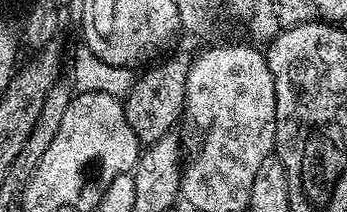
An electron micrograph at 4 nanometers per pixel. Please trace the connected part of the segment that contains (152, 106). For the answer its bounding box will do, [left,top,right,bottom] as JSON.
[123,54,190,144]

